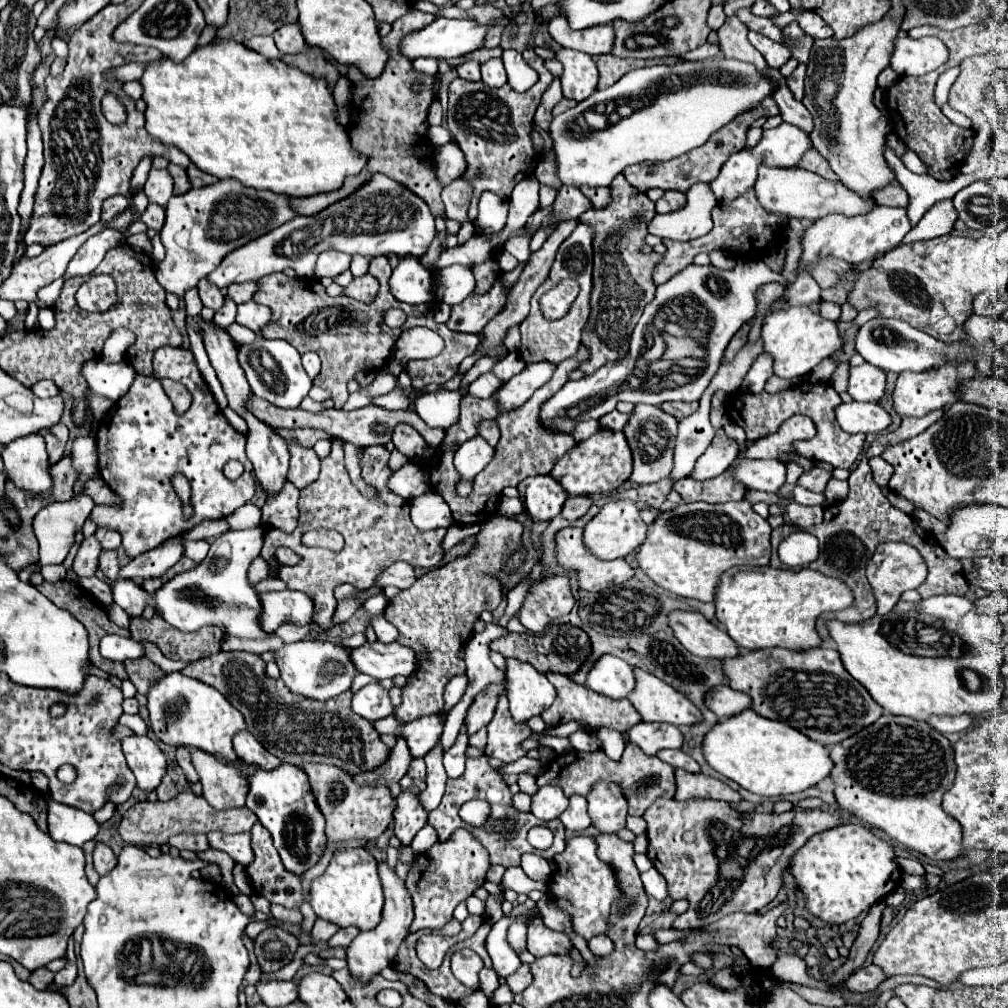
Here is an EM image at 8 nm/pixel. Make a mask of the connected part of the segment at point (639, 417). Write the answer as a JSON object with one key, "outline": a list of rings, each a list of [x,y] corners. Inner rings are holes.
{"outline":[[[638,404],[634,408],[634,414],[628,422],[628,426],[624,428],[624,434],[630,442],[630,450],[634,454],[634,470],[630,480],[636,484],[654,484],[662,478],[666,478],[672,470],[672,454],[674,454],[674,440],[676,440],[676,432],[678,432],[678,422],[666,414],[664,410],[656,408],[656,406],[648,406],[648,404]],[[654,424],[656,428],[662,428],[662,442],[658,446],[658,440],[648,438],[646,434],[646,426]]]}

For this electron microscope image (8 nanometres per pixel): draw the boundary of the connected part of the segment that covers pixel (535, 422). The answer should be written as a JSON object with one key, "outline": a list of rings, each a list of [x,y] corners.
{"outline":[[[582,344],[580,350],[568,358],[566,362],[560,362],[556,366],[556,372],[552,374],[552,378],[534,392],[534,396],[530,398],[530,402],[526,402],[526,406],[500,416],[500,432],[502,438],[496,446],[496,454],[494,460],[474,478],[472,482],[472,492],[468,496],[458,496],[456,494],[456,484],[458,484],[458,472],[452,464],[452,452],[442,452],[440,456],[436,454],[432,458],[432,482],[434,482],[434,490],[444,498],[444,502],[448,502],[450,510],[452,510],[452,518],[454,522],[460,524],[478,524],[478,522],[486,522],[496,514],[496,504],[498,504],[498,496],[502,494],[502,490],[506,486],[518,486],[524,478],[528,476],[538,476],[538,474],[550,474],[550,470],[554,468],[554,462],[558,462],[558,458],[562,458],[562,454],[566,454],[566,450],[570,450],[570,446],[576,446],[576,440],[572,438],[572,434],[566,432],[554,432],[548,430],[542,420],[540,420],[540,408],[546,400],[550,400],[566,382],[572,370],[576,370],[582,362],[586,362],[586,358],[590,358],[590,350]]]}

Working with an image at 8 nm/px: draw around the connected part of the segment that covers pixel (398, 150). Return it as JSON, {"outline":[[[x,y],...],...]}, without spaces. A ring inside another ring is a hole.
{"outline":[[[412,8],[406,16],[402,16],[400,20],[396,20],[392,24],[392,32],[388,36],[382,38],[382,44],[390,50],[390,60],[386,64],[386,70],[376,78],[376,80],[368,80],[362,78],[362,74],[358,74],[358,70],[354,68],[346,68],[346,72],[342,72],[342,76],[346,76],[352,84],[352,112],[350,112],[350,138],[352,144],[358,152],[366,154],[370,160],[366,164],[366,168],[362,170],[362,174],[348,178],[342,186],[342,190],[330,192],[330,194],[316,194],[310,198],[294,198],[290,202],[290,208],[294,212],[298,212],[300,216],[314,216],[318,212],[322,212],[324,208],[328,208],[334,202],[340,202],[344,198],[348,198],[350,194],[354,194],[354,190],[358,190],[362,184],[366,184],[374,174],[384,174],[396,182],[400,182],[402,186],[406,186],[410,192],[418,194],[418,198],[422,198],[434,216],[446,218],[444,214],[444,204],[440,200],[440,192],[442,192],[442,184],[436,176],[436,166],[432,162],[432,158],[418,158],[416,156],[416,148],[426,142],[428,138],[428,108],[430,104],[436,100],[436,90],[434,90],[434,76],[428,74],[420,74],[412,68],[412,60],[406,58],[400,52],[400,40],[416,30],[422,30],[424,26],[428,26],[436,16],[434,14],[424,14],[416,8]],[[414,82],[422,84],[420,94],[414,94],[410,88]]]}

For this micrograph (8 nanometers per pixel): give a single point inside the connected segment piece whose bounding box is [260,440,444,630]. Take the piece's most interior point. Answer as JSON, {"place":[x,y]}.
{"place":[376,533]}

